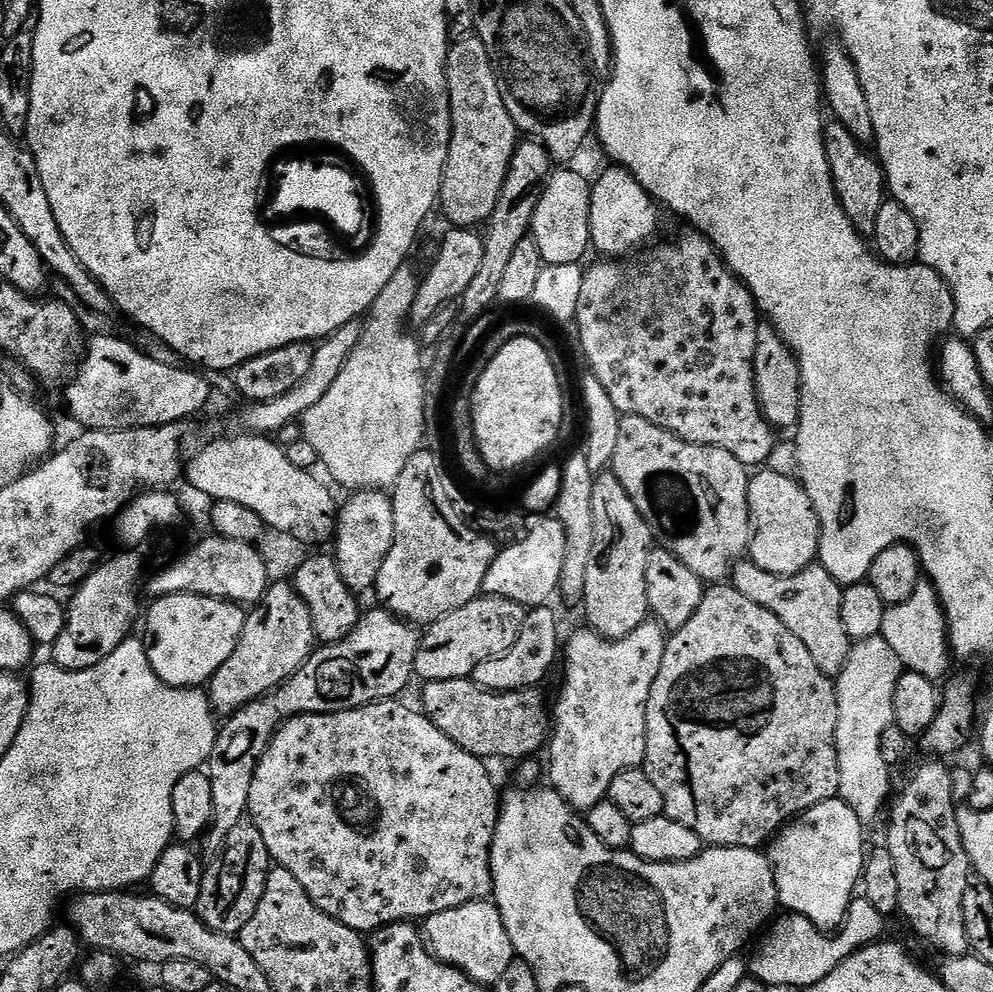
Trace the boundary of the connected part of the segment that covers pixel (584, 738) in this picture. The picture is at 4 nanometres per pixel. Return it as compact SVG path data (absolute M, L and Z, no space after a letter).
M645 622L622 638L608 640L587 626L581 628L581 632L574 633L569 640L567 637L562 648L564 685L560 688L560 697L554 700L554 727L546 753L551 787L572 809L584 814L607 797L610 782L614 782L619 772L641 767L644 763L646 705L650 686L654 686L654 678L658 678L658 670L662 667L666 629L659 622Z

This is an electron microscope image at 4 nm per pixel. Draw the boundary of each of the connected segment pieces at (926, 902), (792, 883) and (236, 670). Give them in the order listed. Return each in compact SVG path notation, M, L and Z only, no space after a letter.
M932 758L927 761L929 764L924 764L912 777L908 780L908 785L904 788L904 793L896 800L896 805L892 808L892 821L888 824L888 841L886 847L889 854L894 858L894 871L898 876L898 902L900 903L898 912L899 915L904 915L904 920L925 940L928 944L933 944L940 951L940 954L947 956L960 956L969 951L968 935L966 934L966 922L962 918L962 890L967 882L969 873L964 872L962 865L956 861L956 855L960 856L963 853L963 842L959 834L959 822L957 820L958 801L952 794L952 773L947 763L941 762L939 759Z
M839 798L827 800L810 810L806 810L801 816L788 821L771 841L770 859L774 878L776 879L776 895L779 903L784 904L789 913L804 915L823 930L839 929L847 914L848 904L851 903L854 893L862 880L864 861L866 859L866 847L864 848L865 821L850 810L850 806Z
M269 583L264 597L245 615L234 654L222 662L206 685L213 709L227 718L254 698L274 691L308 661L317 644L308 603L291 583Z

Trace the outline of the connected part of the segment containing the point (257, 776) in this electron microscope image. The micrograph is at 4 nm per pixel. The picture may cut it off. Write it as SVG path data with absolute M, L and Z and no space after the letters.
M396 698L375 700L361 708L346 708L342 712L305 712L290 718L272 736L268 749L254 770L254 782L250 782L247 815L262 830L262 840L266 842L269 856L279 867L290 870L298 882L302 882L312 901L323 912L361 934L375 933L386 924L420 922L442 910L450 910L466 902L487 900L492 896L490 850L500 817L502 796L499 791L496 793L496 784L484 765L487 763L481 757L462 750L460 744L442 734L442 730L438 730L438 726L434 726L423 711L416 709L415 712L400 702Z

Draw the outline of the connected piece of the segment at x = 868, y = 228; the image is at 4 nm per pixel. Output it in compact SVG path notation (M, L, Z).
M839 122L829 123L825 127L824 145L826 146L826 158L830 162L832 181L846 214L854 222L861 236L871 237L874 222L878 218L878 210L882 210L886 199L884 165L865 145L858 142L858 138L854 138L854 134L846 126Z

